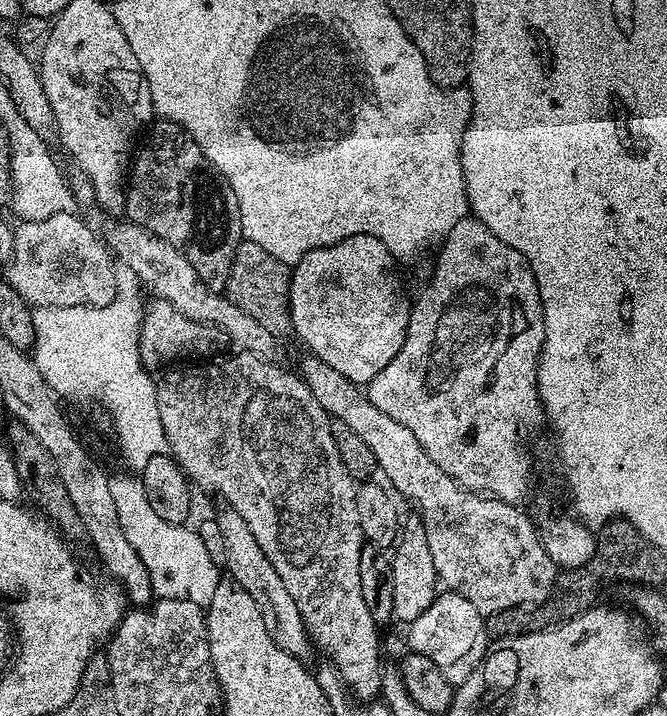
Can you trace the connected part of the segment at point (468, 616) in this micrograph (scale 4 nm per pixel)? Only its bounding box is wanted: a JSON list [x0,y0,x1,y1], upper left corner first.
[407,590,490,686]

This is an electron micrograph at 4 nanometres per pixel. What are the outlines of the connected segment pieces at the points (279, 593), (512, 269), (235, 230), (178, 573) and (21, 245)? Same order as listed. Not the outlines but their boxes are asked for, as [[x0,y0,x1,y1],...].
[[216,506,314,661],[366,218,544,502],[124,123,242,293],[109,479,222,609],[6,213,117,308]]

